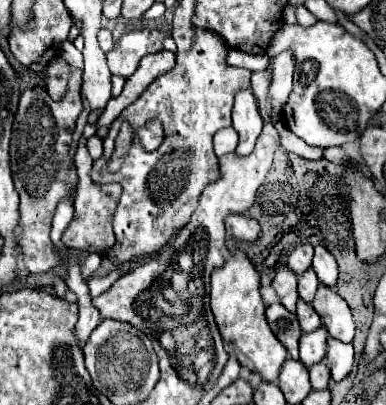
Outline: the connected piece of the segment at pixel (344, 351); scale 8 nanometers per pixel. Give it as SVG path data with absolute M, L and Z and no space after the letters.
M328 338L328 352L324 362L330 368L332 380L340 382L352 370L352 362L354 362L352 344L344 344L344 342L338 342L336 338Z

